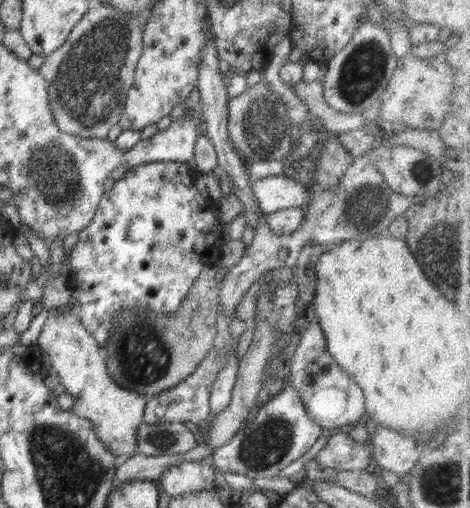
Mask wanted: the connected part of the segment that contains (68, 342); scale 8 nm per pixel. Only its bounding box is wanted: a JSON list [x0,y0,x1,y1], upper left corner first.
[38,309,148,462]

